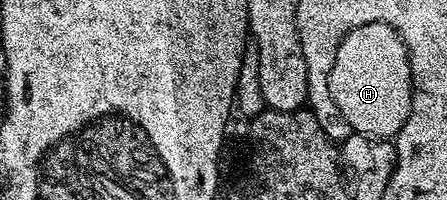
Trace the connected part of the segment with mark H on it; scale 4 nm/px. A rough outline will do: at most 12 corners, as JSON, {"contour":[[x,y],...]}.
{"contour":[[390,25],[341,38],[329,98],[356,134],[391,139],[413,102]]}

